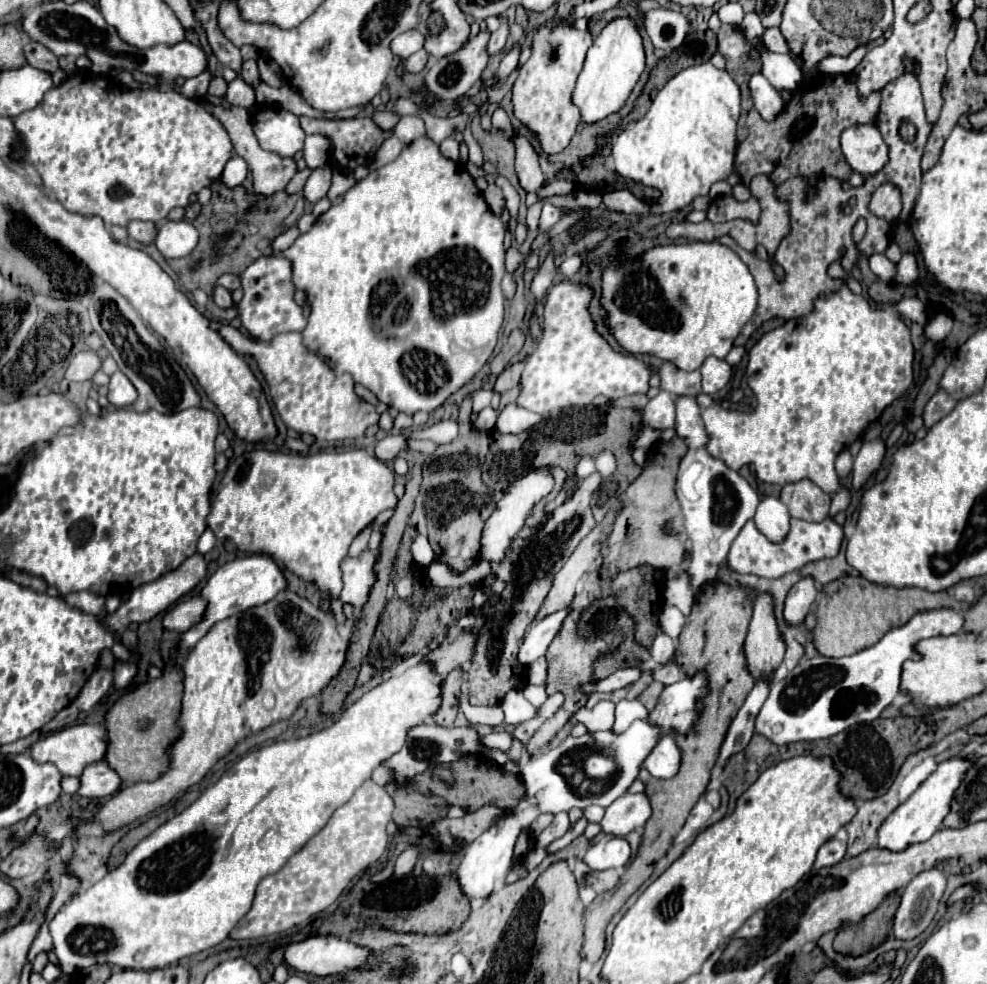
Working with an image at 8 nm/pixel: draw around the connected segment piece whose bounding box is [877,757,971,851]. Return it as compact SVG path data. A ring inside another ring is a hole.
M959 757L939 763L935 773L931 773L925 779L925 783L881 823L881 827L877 829L877 847L889 849L889 851L905 851L913 843L927 841L941 827L941 821L949 813L949 803L953 799L953 793L961 785L961 779L965 777L965 771L969 767L971 767L971 761L965 761Z

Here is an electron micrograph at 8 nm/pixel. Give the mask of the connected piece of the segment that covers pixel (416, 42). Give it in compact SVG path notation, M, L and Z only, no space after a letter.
M411 29L411 31L405 31L393 39L391 51L395 55L399 55L401 59L407 59L411 53L423 49L423 45L425 45L425 37L417 29Z

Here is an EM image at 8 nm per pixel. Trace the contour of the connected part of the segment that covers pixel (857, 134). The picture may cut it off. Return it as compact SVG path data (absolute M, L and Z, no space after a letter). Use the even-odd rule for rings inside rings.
M873 123L855 125L843 131L841 147L851 169L861 175L875 175L889 161L889 149Z

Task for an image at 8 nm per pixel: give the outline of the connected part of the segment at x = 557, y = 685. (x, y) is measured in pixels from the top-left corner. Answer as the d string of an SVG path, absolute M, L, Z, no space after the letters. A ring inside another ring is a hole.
M561 629L559 635L553 639L553 643L549 645L549 651L547 651L547 663L549 663L549 677L547 677L547 683L551 689L557 689L565 695L565 703L561 705L561 709L551 717L547 719L539 729L537 733L533 735L533 739L527 743L527 751L535 751L543 745L547 745L555 733L587 703L587 693L579 691L581 685L585 683L597 683L597 679L593 677L593 663L595 659L601 655L601 653L613 653L619 643L621 643L623 635L617 633L617 635L603 635L603 637L597 637L597 639L585 639L585 637L579 637L577 629Z

